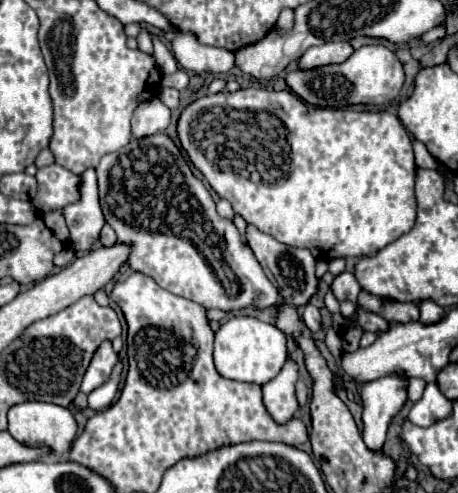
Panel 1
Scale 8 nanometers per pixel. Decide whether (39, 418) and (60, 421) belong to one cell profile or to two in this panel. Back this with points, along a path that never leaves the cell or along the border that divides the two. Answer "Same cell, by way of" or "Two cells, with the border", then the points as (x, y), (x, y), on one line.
Same cell, by way of (51, 413)

